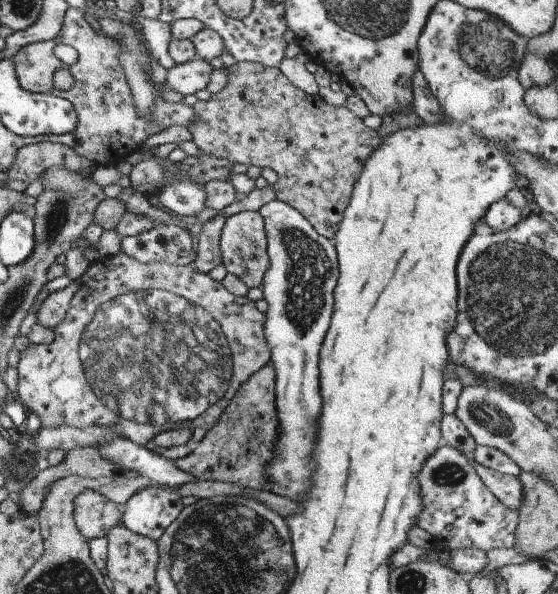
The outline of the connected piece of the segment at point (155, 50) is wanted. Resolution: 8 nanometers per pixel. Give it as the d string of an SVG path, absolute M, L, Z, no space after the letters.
M142 19L141 33L145 36L145 46L147 51L150 51L152 59L164 67L164 69L170 69L174 67L176 63L170 59L167 52L168 41L172 39L172 35L168 33L168 25L164 23L158 23L156 19Z

